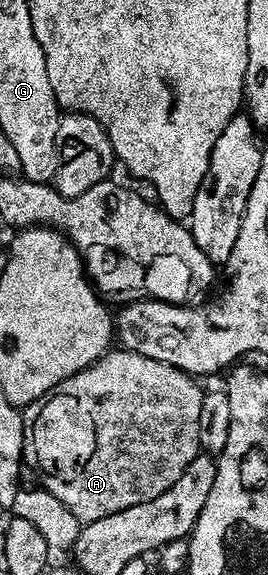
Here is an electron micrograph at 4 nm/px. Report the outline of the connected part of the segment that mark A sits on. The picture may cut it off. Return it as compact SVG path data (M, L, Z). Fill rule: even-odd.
M124 349L110 350L109 354L100 359L95 366L81 371L75 377L60 383L53 391L49 391L39 401L24 408L25 416L25 463L37 470L41 478L40 486L51 492L78 517L82 525L88 525L95 521L103 521L115 513L123 513L127 509L135 509L135 505L147 505L147 501L155 501L155 497L163 497L187 473L187 469L195 462L197 456L202 454L199 441L199 417L203 414L203 397L205 391L197 388L198 380L172 367L166 363L160 363L154 359L143 357L134 351Z

